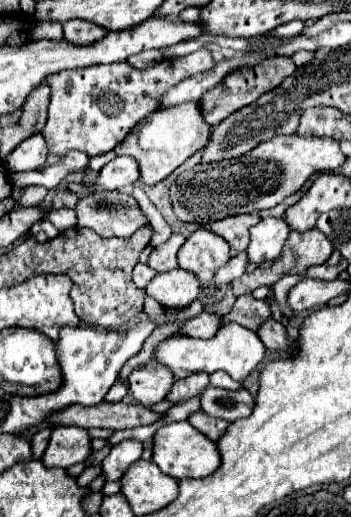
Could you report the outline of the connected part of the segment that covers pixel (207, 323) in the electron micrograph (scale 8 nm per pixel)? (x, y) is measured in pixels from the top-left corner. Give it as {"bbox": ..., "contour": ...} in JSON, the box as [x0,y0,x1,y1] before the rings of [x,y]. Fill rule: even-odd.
{"bbox":[180,313,222,339],"contour":[[[200,313],[196,317],[192,317],[192,321],[188,321],[180,335],[190,335],[190,337],[200,337],[200,339],[210,339],[214,337],[214,333],[220,329],[222,317],[216,313]]]}

